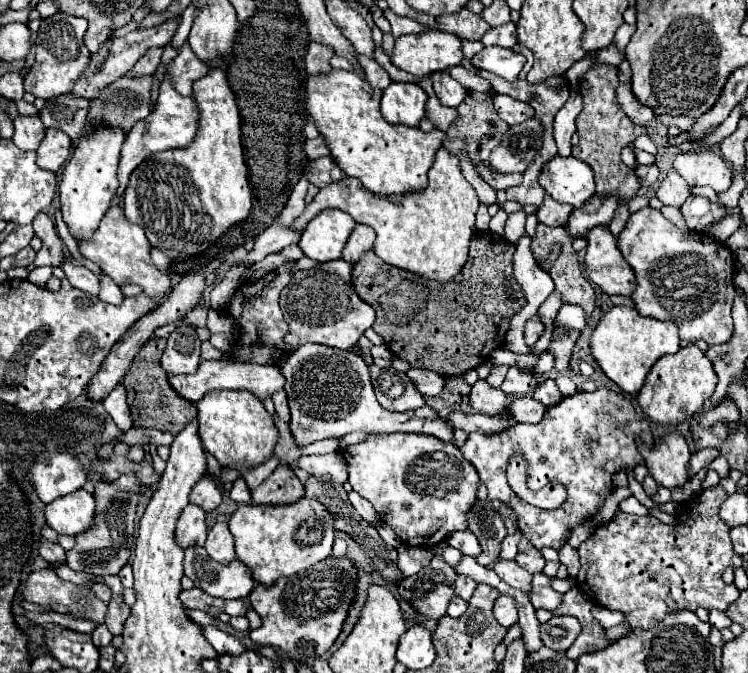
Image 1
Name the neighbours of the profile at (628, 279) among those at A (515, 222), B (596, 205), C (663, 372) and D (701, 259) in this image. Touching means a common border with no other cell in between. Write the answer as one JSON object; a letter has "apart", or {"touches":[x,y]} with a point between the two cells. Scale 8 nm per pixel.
{"A":"apart","B":{"touches":[595,226]},"C":"apart","D":{"touches":[629,266]}}

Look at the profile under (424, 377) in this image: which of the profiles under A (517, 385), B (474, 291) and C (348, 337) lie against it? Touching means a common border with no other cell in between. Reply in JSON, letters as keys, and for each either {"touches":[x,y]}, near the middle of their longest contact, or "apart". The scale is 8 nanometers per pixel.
{"A":"apart","B":{"touches":[430,369]},"C":"apart"}

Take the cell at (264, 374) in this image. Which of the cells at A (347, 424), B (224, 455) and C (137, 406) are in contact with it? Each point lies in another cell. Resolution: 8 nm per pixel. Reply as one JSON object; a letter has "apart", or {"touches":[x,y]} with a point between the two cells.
{"A":{"touches":[284,378]},"B":{"touches":[231,390]},"C":{"touches":[178,392]}}

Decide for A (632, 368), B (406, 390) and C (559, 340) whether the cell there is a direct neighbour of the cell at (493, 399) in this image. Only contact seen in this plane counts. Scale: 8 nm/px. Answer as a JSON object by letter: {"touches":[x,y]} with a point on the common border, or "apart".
{"A":"apart","B":"apart","C":"apart"}

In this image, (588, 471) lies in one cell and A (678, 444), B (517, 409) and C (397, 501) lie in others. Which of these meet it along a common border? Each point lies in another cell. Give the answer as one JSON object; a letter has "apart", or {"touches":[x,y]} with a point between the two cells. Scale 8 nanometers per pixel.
{"A":{"touches":[645,446]},"B":{"touches":[533,423]},"C":{"touches":[471,464]}}

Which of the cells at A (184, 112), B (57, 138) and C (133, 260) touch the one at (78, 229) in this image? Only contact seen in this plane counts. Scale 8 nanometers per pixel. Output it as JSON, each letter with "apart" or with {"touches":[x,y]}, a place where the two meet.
{"A":{"touches":[118,166]},"B":{"touches":[69,156]},"C":{"touches":[99,224]}}

